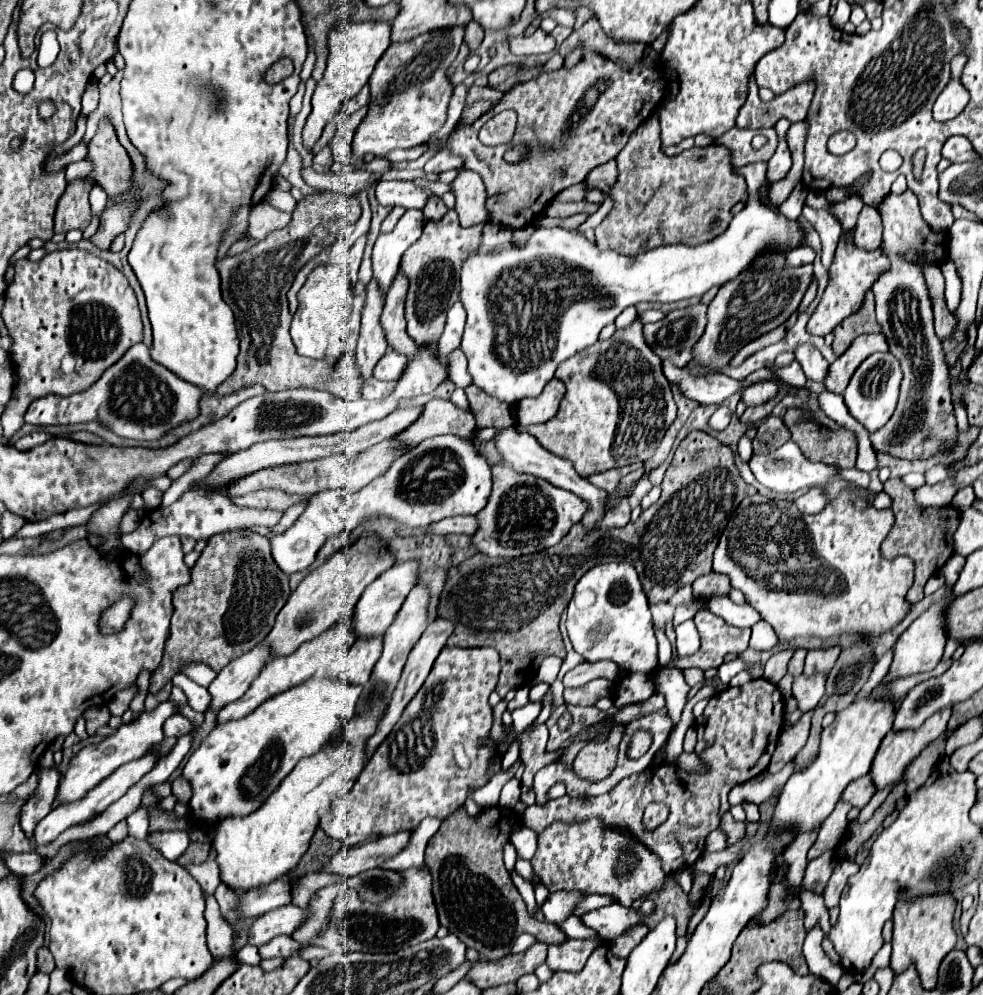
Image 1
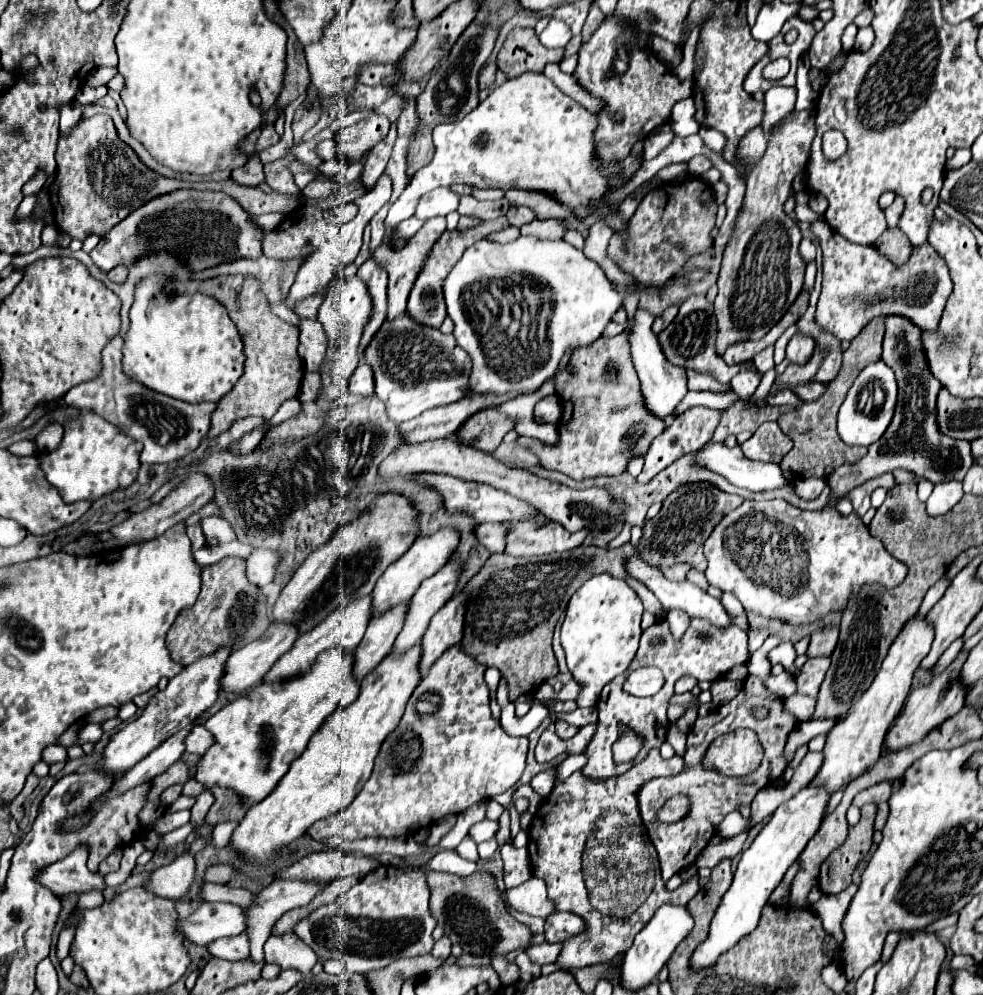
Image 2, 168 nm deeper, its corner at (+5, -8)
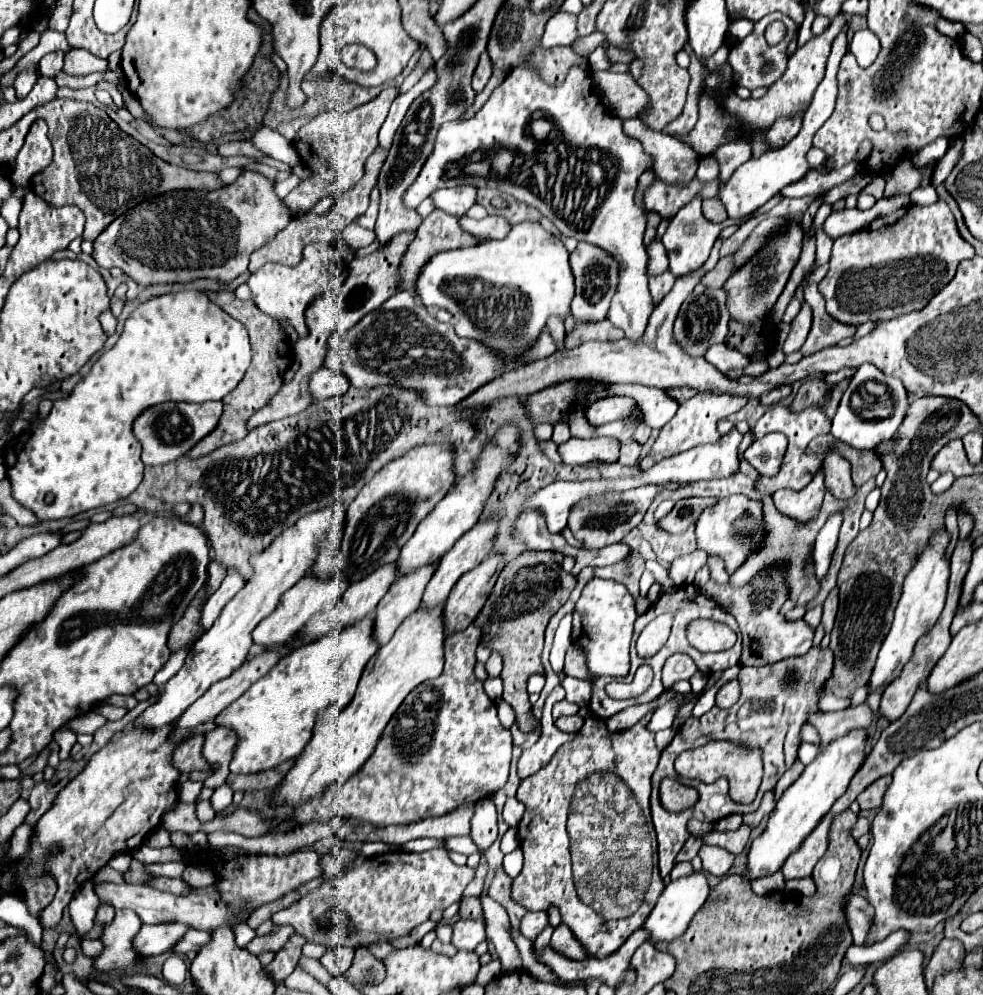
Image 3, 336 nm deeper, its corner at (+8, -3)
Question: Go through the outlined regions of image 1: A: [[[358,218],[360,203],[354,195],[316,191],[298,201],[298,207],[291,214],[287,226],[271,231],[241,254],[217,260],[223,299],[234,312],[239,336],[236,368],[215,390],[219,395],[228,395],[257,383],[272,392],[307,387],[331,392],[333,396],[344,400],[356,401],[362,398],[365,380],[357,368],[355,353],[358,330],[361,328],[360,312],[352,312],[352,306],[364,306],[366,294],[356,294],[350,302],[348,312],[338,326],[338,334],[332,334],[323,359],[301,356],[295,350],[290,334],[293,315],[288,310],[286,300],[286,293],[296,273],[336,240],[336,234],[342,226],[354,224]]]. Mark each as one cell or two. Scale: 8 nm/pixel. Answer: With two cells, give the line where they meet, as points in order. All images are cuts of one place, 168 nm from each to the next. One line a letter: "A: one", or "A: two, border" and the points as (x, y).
A: one

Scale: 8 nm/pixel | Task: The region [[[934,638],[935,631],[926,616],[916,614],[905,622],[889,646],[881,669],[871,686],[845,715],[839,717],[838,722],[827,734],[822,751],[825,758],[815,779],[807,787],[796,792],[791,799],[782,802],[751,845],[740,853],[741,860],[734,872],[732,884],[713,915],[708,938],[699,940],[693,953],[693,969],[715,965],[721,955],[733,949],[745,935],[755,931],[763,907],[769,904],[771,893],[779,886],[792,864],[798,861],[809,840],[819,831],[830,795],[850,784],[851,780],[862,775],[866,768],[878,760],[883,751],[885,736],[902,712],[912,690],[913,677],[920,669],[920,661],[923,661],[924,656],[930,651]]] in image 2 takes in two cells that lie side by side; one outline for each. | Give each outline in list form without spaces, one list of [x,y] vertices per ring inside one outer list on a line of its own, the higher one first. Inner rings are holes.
[[[918,614],[909,618],[893,640],[883,659],[881,669],[871,686],[863,693],[851,709],[839,717],[835,726],[827,734],[822,754],[825,756],[819,773],[808,787],[823,787],[827,795],[832,795],[851,780],[862,775],[866,768],[878,760],[884,747],[884,739],[899,713],[902,712],[908,694],[912,690],[913,677],[920,669],[920,661],[930,651],[935,631],[926,616]]]
[[[823,787],[802,788],[776,808],[769,823],[765,824],[751,845],[740,853],[741,860],[734,872],[732,884],[713,915],[708,938],[699,940],[693,953],[693,969],[715,965],[721,955],[733,949],[745,935],[755,931],[763,907],[769,904],[771,893],[779,886],[792,864],[798,861],[809,840],[819,831],[829,797]]]

